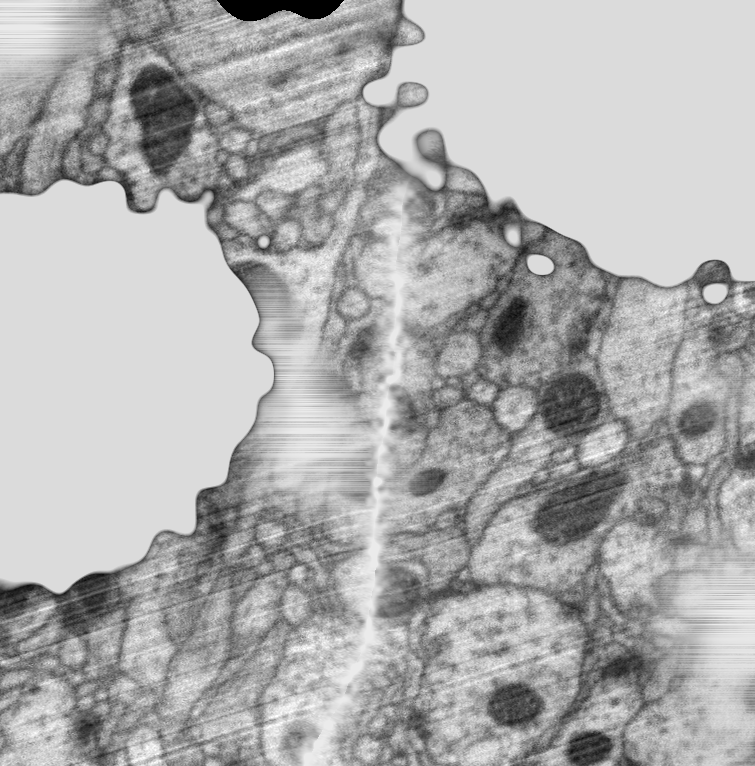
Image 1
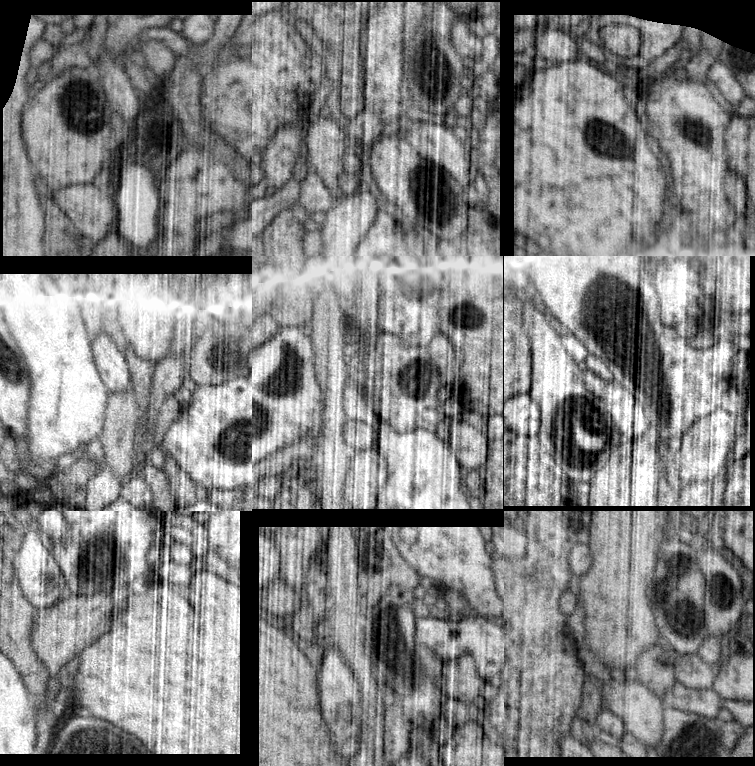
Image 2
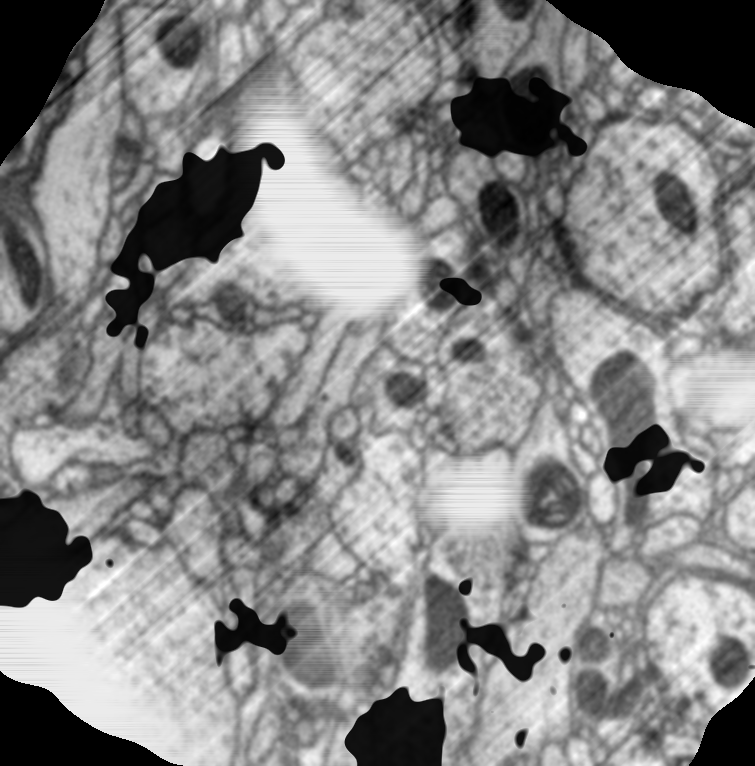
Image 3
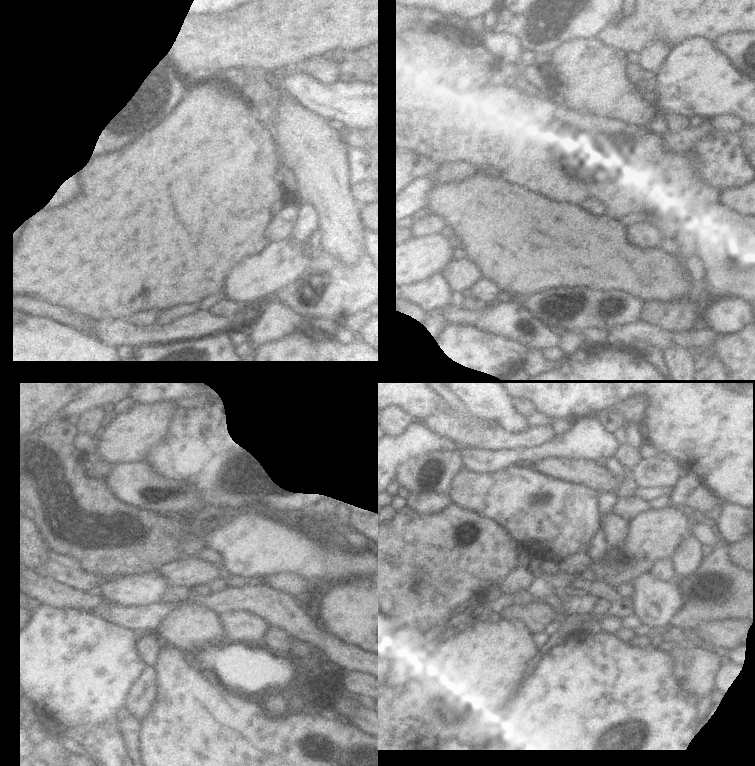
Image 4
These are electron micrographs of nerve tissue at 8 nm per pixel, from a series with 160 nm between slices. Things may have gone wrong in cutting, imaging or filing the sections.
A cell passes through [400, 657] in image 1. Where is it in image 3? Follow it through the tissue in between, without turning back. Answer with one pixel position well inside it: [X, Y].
[511, 163]

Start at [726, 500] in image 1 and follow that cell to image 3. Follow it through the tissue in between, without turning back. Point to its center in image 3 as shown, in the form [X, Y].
[749, 519]

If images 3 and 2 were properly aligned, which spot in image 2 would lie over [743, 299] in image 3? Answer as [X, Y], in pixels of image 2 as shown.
[702, 217]

